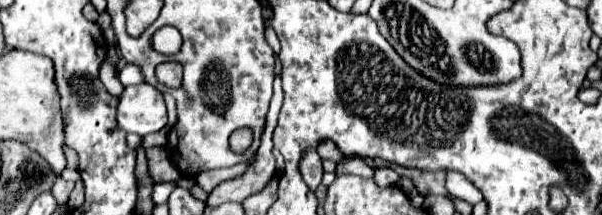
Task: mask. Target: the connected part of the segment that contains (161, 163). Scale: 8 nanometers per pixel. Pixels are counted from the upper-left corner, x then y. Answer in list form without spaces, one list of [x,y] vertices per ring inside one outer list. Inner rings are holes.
[[[147,148],[147,160],[149,160],[149,174],[155,182],[171,182],[171,180],[179,180],[181,172],[173,166],[173,162],[169,160],[165,148]]]

